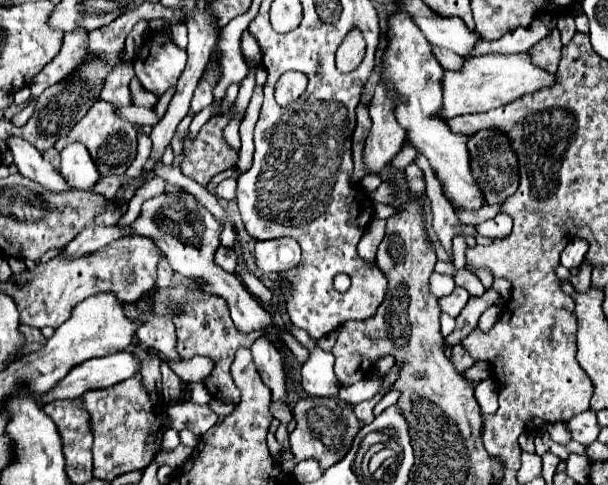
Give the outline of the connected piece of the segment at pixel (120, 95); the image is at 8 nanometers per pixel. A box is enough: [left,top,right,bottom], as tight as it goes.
[101,64,135,106]

